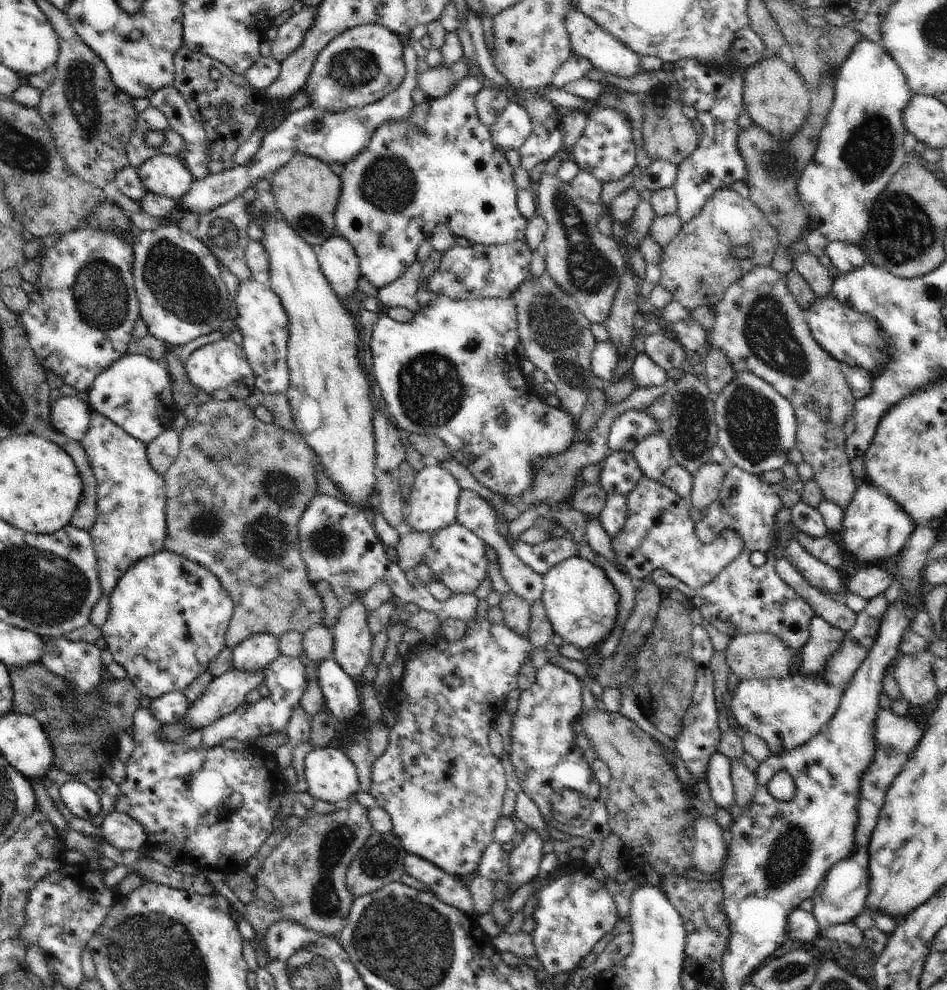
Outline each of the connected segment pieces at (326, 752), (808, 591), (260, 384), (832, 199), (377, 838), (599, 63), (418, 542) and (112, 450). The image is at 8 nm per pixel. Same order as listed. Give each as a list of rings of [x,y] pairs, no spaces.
[[[336,743],[306,754],[304,776],[306,792],[332,804],[350,799],[359,790],[356,766]]]
[[[781,554],[775,565],[776,574],[784,580],[788,587],[792,588],[812,608],[816,616],[826,620],[830,626],[834,626],[844,633],[848,632],[856,623],[857,613],[853,612],[836,597],[828,596],[820,590],[813,588],[802,574],[790,564],[788,558]]]
[[[240,279],[235,295],[234,301],[238,310],[236,324],[244,337],[242,350],[254,372],[256,389],[269,394],[287,393],[289,386],[287,347],[290,334],[288,314],[280,298],[270,287],[254,279]]]
[[[861,39],[840,70],[835,82],[835,96],[826,118],[820,141],[812,162],[800,174],[798,195],[808,214],[808,229],[818,230],[830,242],[848,242],[859,246],[866,239],[868,224],[876,198],[892,180],[892,176],[909,160],[904,150],[904,138],[907,135],[902,120],[904,108],[912,98],[912,90],[906,84],[906,76],[898,62],[888,54],[881,44]]]
[[[374,831],[351,861],[345,877],[346,887],[356,898],[384,888],[394,880],[400,881],[404,874],[402,862],[406,859],[406,856],[407,853],[404,851],[400,840],[392,832],[379,834]]]
[[[568,10],[568,14],[566,14],[566,30],[570,34],[574,53],[592,62],[592,66],[596,70],[622,78],[634,77],[640,72],[642,56],[636,54],[634,50],[630,50],[624,42],[616,40],[608,30],[598,26],[592,18],[589,18],[580,10]]]
[[[409,529],[403,530],[396,548],[398,560],[396,566],[407,572],[423,563],[424,556],[431,546],[432,536],[436,532],[418,533]]]
[[[93,411],[90,430],[82,442],[88,456],[88,463],[97,481],[97,516],[89,534],[94,542],[98,562],[98,579],[104,596],[111,596],[124,572],[136,564],[140,558],[156,554],[163,550],[168,534],[166,521],[166,480],[160,476],[148,460],[147,445],[130,436],[124,430],[108,420],[100,412]]]

